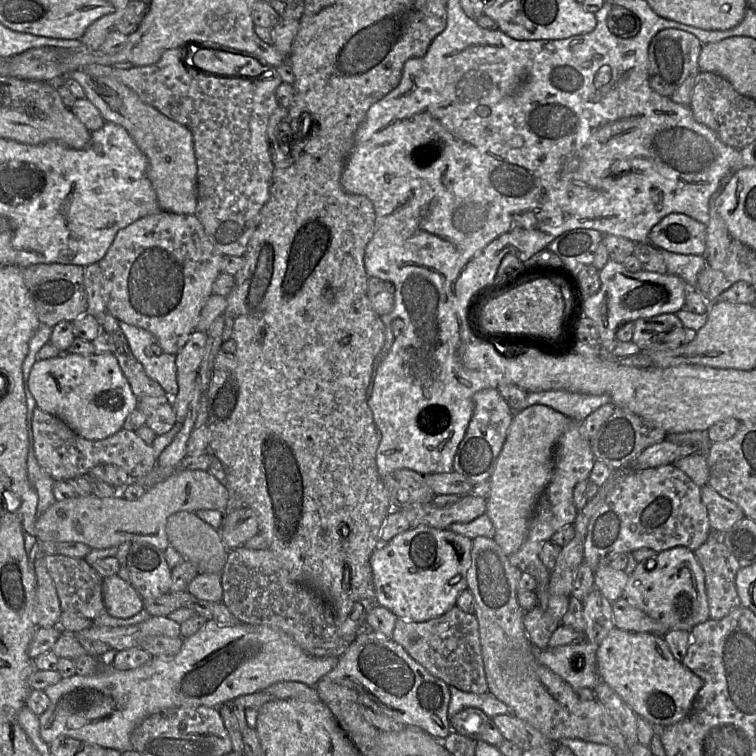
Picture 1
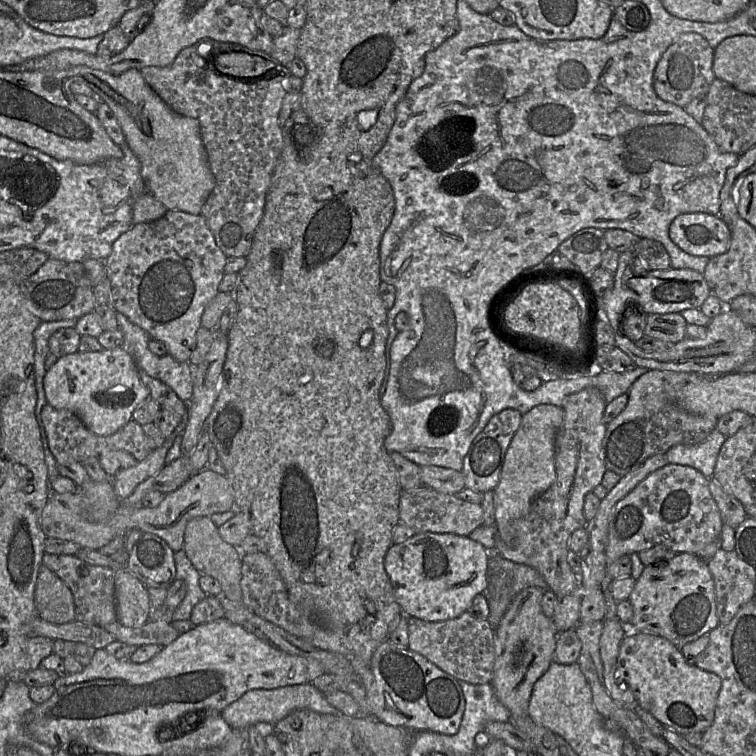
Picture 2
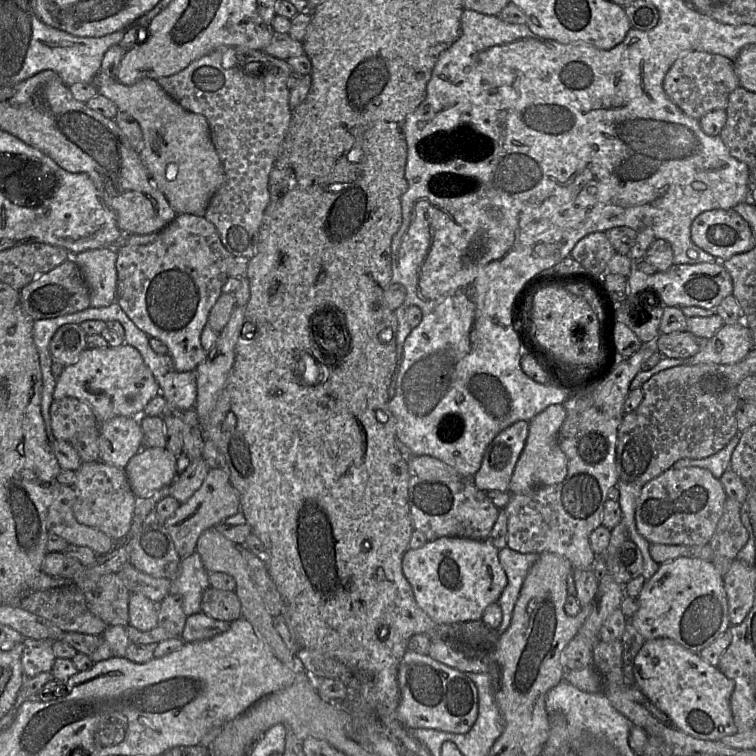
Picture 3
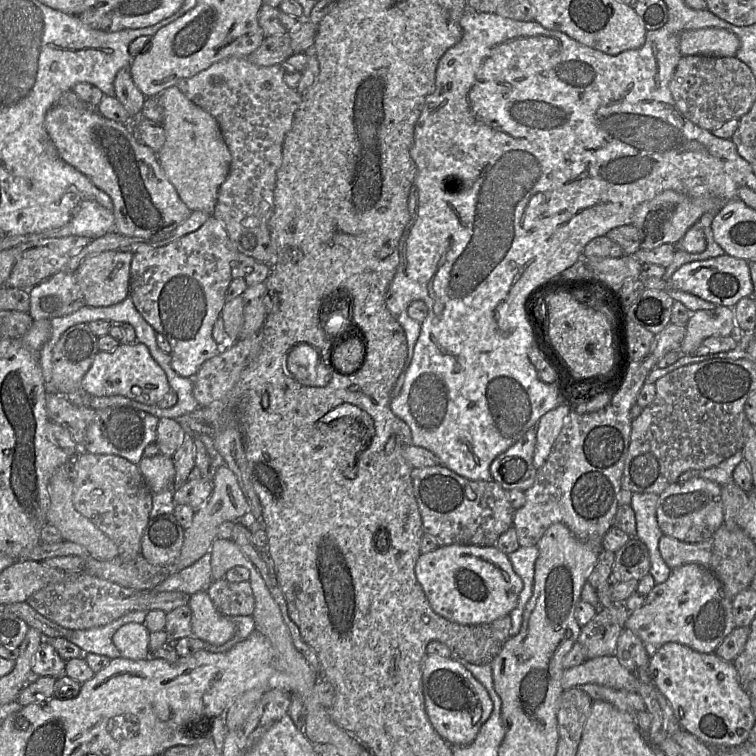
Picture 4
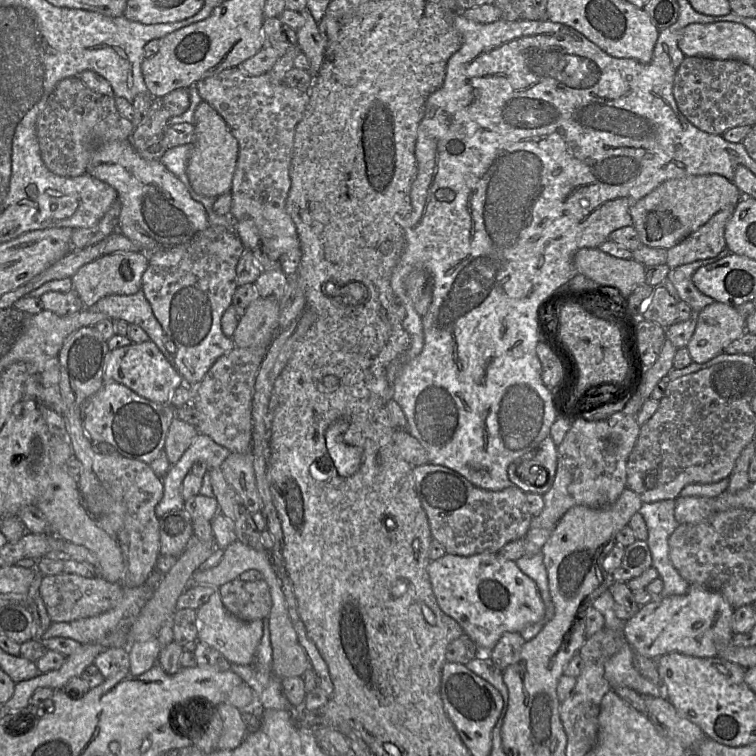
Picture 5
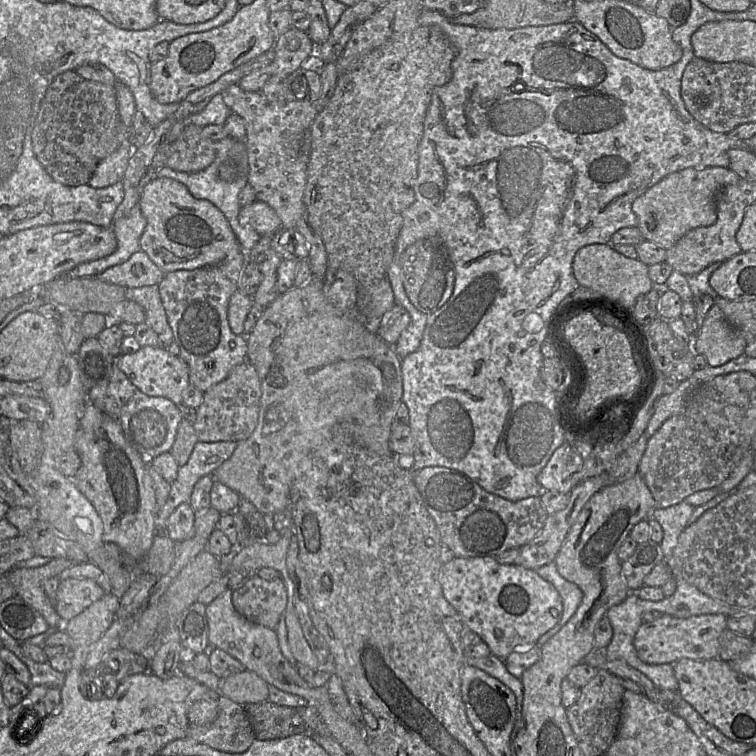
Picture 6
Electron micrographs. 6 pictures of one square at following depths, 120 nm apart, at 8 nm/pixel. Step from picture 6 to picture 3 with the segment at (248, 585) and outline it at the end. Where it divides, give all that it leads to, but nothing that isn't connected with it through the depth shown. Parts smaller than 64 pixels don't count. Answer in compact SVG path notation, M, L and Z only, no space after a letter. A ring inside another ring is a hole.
M209 586L201 599L201 612L216 620L232 622L241 618L241 603L235 591Z

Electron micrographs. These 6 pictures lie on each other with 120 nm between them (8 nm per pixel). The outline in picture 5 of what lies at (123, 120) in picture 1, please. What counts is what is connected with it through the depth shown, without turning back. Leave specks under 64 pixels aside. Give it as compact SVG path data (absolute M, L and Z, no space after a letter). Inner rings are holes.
M204 101L195 109L193 125L195 141L186 169L189 183L196 193L217 198L231 189L239 153L238 141L223 117Z

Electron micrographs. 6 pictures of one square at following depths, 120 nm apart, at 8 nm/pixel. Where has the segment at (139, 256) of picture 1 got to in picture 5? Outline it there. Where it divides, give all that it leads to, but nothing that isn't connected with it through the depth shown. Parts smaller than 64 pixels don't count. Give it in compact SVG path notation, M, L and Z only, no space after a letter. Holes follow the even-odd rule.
M210 225L184 244L148 255L141 290L166 336L176 344L174 366L193 386L203 380L219 357L236 347L232 337L223 333L221 318L232 305L238 287L236 266L245 249L236 234Z

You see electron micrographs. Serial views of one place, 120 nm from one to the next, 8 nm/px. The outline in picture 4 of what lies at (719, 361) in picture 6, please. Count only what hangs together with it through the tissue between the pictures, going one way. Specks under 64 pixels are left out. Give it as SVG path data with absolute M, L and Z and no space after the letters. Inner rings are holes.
M716 306L690 314L686 333L680 346L683 355L693 356L700 344L708 337L725 337L736 331L733 307Z

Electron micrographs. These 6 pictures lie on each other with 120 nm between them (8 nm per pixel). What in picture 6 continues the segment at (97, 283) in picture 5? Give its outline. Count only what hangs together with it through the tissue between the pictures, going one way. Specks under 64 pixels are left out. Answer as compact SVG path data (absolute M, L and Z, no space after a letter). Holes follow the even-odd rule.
M140 249L133 253L126 262L112 266L96 276L88 277L96 277L101 281L120 285L125 288L138 288L158 285L164 278L165 274L166 273L162 271L143 250Z

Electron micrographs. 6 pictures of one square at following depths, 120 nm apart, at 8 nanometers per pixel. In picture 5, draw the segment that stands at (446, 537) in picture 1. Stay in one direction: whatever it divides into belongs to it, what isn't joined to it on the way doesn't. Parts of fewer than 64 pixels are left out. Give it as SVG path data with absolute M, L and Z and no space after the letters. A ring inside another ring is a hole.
M446 553L432 560L427 567L434 595L441 610L456 620L478 647L492 650L504 633L516 632L545 618L546 608L536 583L526 576L514 561L504 559L498 553L480 553L460 556Z

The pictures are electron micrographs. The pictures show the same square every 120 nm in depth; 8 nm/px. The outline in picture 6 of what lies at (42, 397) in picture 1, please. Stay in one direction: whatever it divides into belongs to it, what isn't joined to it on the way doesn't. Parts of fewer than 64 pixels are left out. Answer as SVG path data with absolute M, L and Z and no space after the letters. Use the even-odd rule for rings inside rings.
M142 346L135 353L115 357L115 364L144 394L165 397L176 405L182 404L183 392L191 385L188 364L163 346Z

